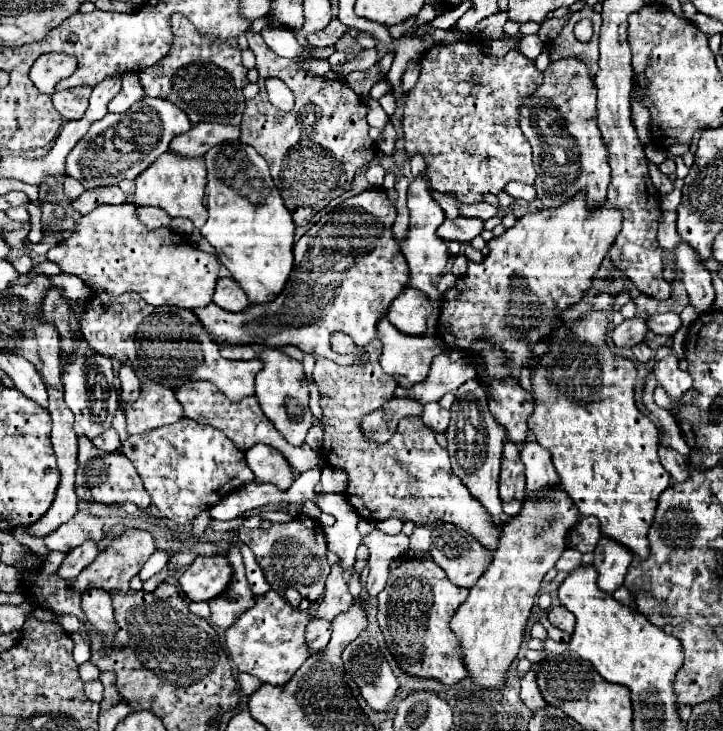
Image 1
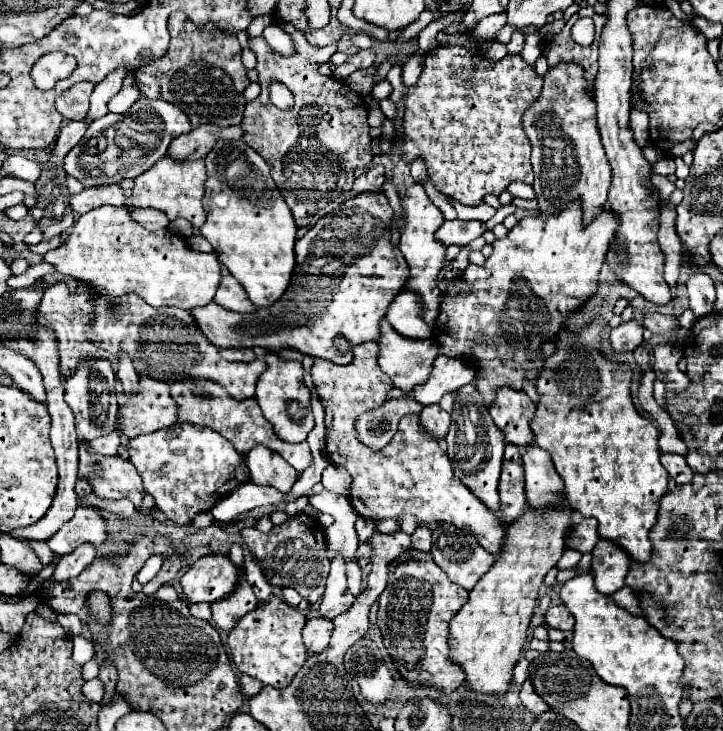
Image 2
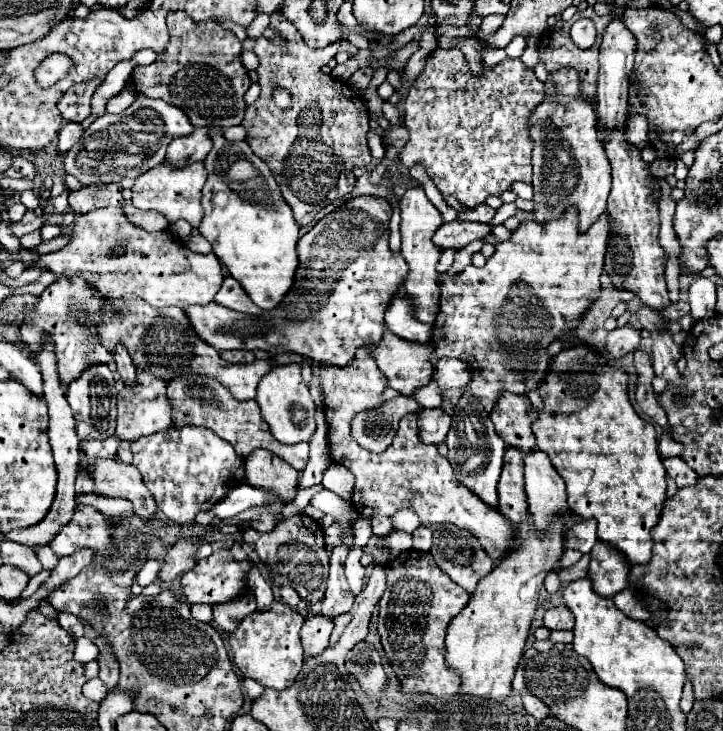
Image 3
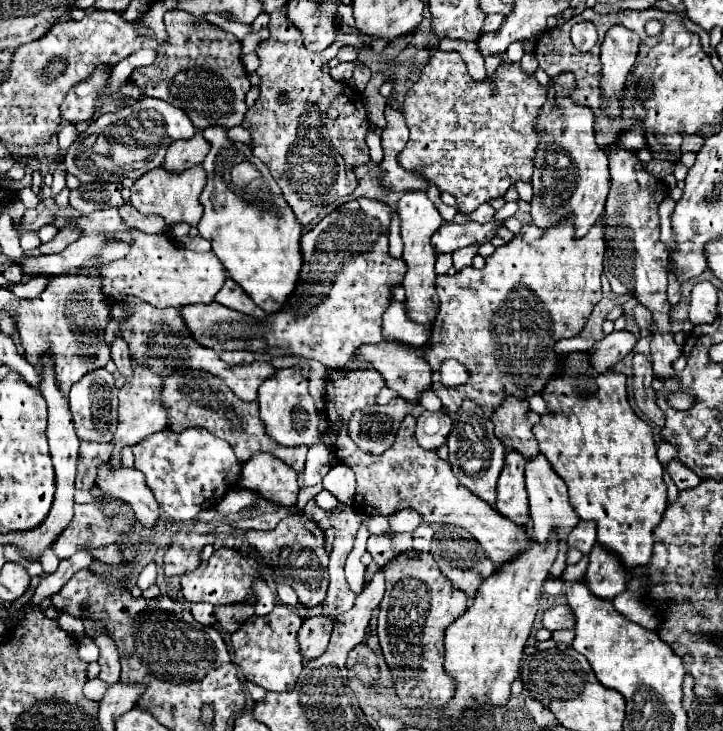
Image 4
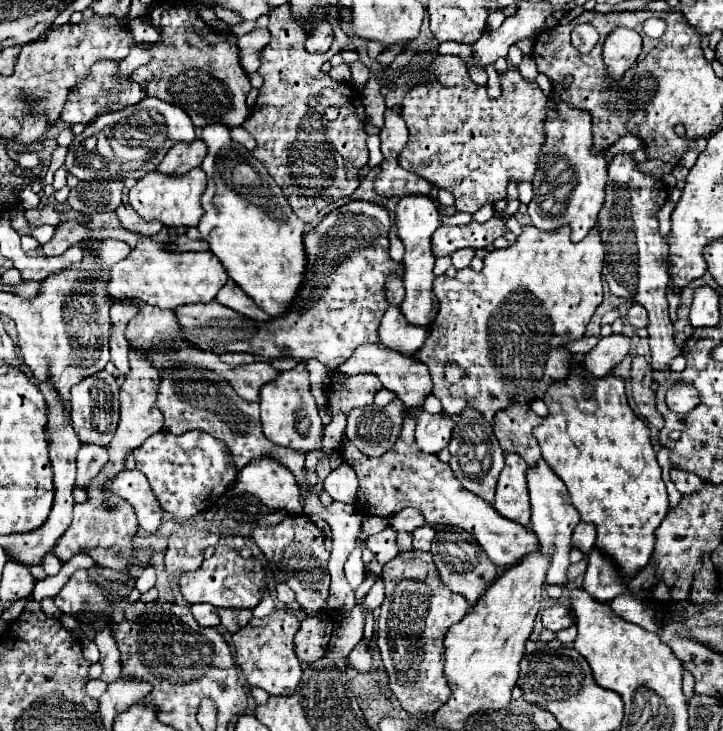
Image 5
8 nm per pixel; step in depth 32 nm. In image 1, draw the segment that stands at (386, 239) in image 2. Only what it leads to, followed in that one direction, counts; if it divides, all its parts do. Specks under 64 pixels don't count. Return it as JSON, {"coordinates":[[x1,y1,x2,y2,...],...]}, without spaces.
{"coordinates":[[364,190,358,196,344,202,344,212,324,214,296,244,294,244,294,270,284,292,270,304,254,304,246,312,228,312,216,304,196,308,200,324,212,336,216,344,262,344,268,348,296,346,302,352,328,358,336,364,350,366,356,362,356,356,340,356,330,348,330,336,340,330,348,334,354,344,364,346,376,338,378,322,388,312,392,300,408,286,408,264,400,252,398,242,392,236,392,224,396,220,396,208,388,200,384,190]]}

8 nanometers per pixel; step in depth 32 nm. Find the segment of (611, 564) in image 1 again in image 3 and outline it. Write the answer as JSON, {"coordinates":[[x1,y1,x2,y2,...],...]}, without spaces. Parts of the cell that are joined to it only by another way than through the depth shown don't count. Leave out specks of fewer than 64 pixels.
{"coordinates":[[598,542,590,552,588,578,592,580,592,590,600,596,612,598,628,586,628,564,624,556,612,546]]}

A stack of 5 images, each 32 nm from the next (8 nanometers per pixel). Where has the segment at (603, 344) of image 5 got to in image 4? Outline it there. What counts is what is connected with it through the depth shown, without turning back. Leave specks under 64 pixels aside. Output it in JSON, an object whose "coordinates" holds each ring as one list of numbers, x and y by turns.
{"coordinates":[[622,330,622,332,612,332,604,336,590,352,590,366,596,372,606,372,610,370,616,362,620,362,632,348,636,346,636,336]]}

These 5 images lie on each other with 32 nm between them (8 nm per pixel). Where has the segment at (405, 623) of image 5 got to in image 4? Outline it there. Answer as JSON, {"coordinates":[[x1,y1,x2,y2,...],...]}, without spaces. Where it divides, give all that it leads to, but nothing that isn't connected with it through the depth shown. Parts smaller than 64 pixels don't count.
{"coordinates":[[430,552,398,554,382,572,386,576,386,594,378,614,378,638,392,672,392,688,408,710,442,708,456,688,454,680,444,672,444,632,468,608,468,596,450,586]]}

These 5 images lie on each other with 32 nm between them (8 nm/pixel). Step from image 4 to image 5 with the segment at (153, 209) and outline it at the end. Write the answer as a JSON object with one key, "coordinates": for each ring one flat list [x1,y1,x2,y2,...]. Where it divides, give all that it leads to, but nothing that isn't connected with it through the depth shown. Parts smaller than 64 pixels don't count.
{"coordinates":[[194,168,184,176,164,176,158,172,150,172,142,180,138,180,134,188,130,188,128,202,138,212,138,216,144,218,146,222,158,220,168,228,182,228,182,226,190,228,190,226,198,226,202,218,200,196,204,188,206,188,206,176,204,172,200,172,200,168]]}

